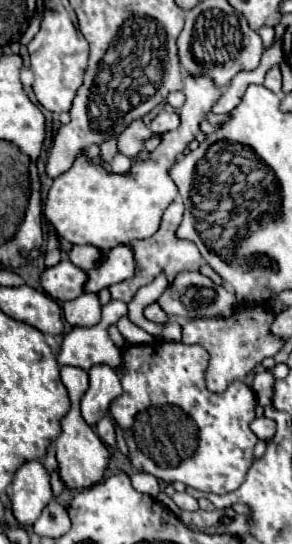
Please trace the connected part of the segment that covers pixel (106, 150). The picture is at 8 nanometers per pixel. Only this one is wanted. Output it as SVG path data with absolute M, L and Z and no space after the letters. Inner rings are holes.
M112 136L112 138L108 138L108 140L104 140L104 142L100 144L100 154L102 154L104 164L106 164L106 162L110 162L110 160L112 160L112 156L116 154L116 150L118 150L116 142L118 142L118 140Z

